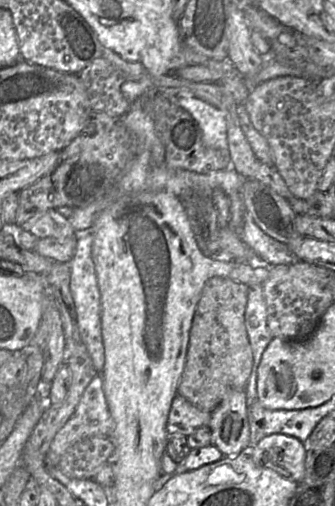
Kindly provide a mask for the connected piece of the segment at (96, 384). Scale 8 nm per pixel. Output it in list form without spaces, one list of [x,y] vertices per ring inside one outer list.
[[[98,375],[85,388],[72,416],[55,435],[45,455],[47,468],[58,467],[65,452],[90,436],[112,439],[113,421],[109,412],[103,378]]]

